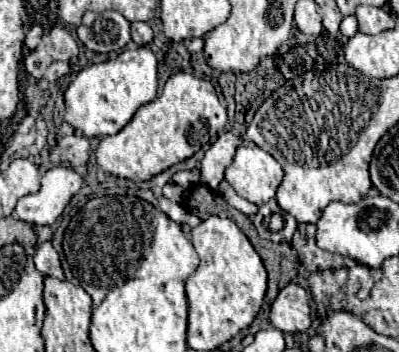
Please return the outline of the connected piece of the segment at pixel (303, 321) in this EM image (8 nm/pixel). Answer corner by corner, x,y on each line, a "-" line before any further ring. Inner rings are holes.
289,282
285,288
281,288
279,296
271,304
269,320
271,324
281,332
303,332
311,326
309,316
309,294
303,286

